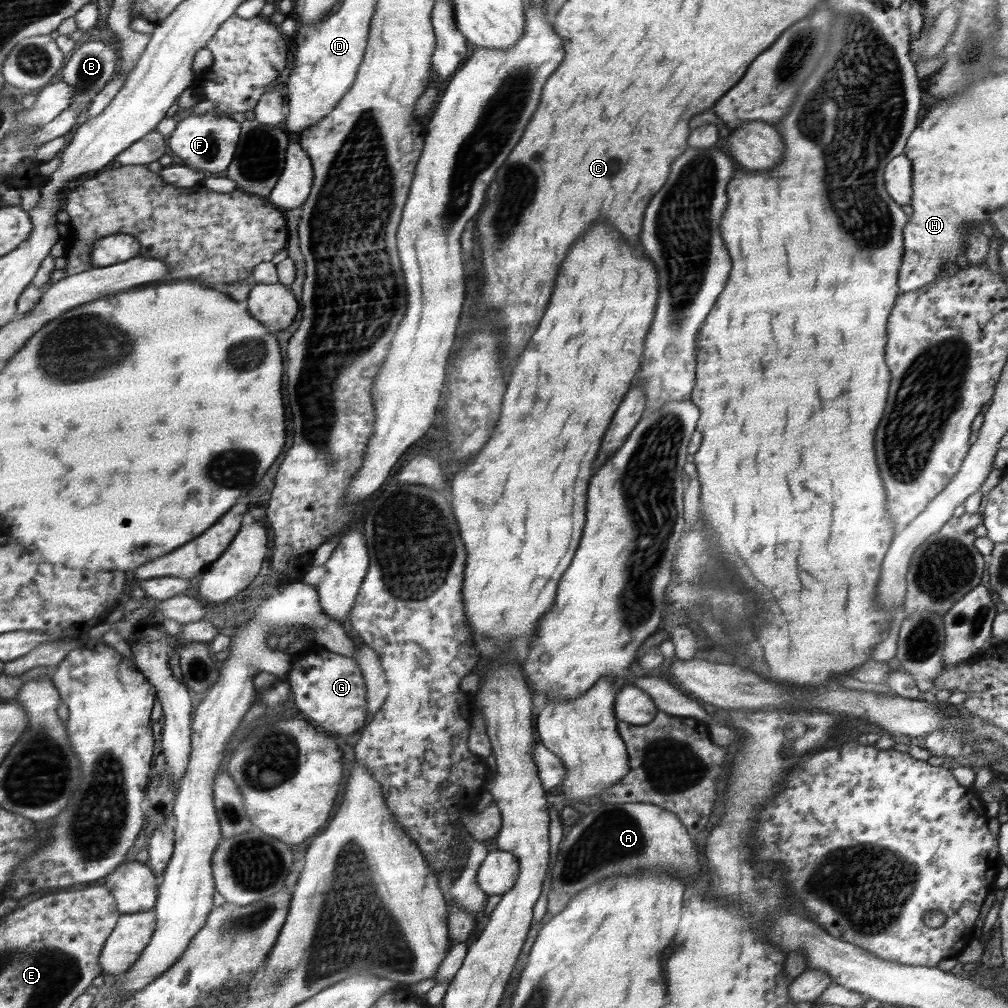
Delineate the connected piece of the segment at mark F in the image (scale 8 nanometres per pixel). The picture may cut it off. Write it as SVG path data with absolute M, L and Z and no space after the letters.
M203 114L182 119L176 129L168 136L168 142L172 142L170 154L178 158L179 163L188 164L196 170L206 172L206 176L214 177L223 174L236 152L236 145L240 140L241 126L236 120L224 116L212 116Z

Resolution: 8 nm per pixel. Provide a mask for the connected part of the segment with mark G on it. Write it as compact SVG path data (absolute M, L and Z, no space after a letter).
M324 648L316 654L302 653L288 660L290 671L285 679L292 685L294 704L306 715L306 721L320 726L324 732L346 738L366 726L366 685L362 671L353 658Z

